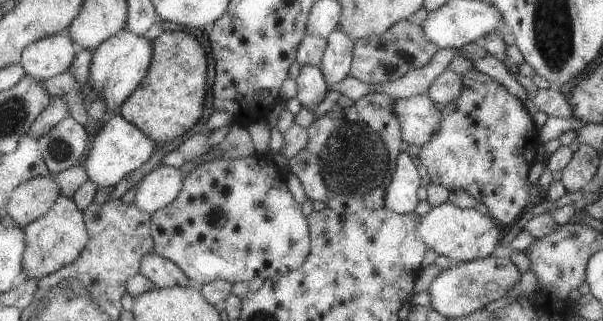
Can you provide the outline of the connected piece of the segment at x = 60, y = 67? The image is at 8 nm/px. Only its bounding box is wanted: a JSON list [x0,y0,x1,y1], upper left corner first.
[21,33,80,80]

